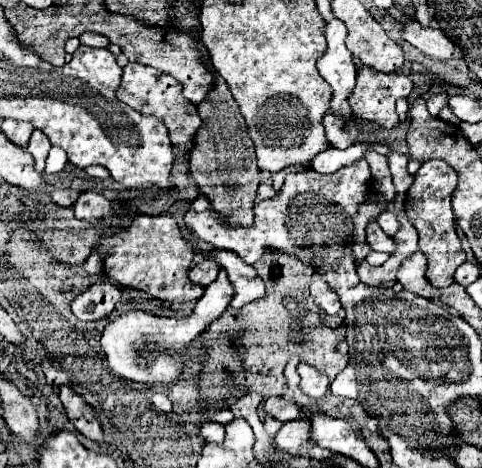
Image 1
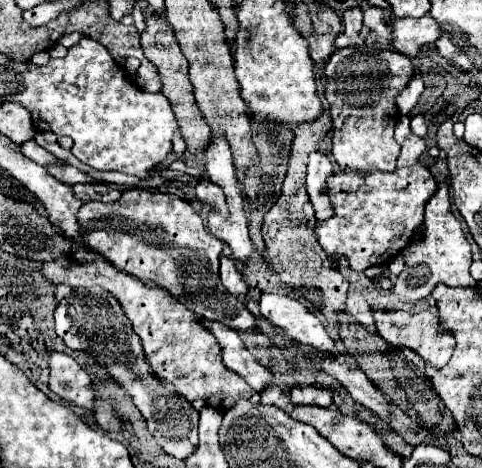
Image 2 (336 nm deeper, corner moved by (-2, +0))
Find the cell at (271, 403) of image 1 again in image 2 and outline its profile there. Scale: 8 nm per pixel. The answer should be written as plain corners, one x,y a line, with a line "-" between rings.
298,385
292,389
290,399
294,405
318,405
318,407
330,407
332,405
332,393
314,385

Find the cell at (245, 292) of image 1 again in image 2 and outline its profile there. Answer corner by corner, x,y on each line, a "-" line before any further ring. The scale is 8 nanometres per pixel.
262,293
260,313
272,325
276,325
280,331
284,331
288,337
302,345
310,345
318,351
334,349
334,341
326,333
320,319
314,313
310,313
304,305
300,305
296,299
290,299
286,295

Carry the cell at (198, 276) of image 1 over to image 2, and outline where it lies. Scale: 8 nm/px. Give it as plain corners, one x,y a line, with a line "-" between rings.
220,257
220,281
232,295
238,295
238,293
246,295
246,291
248,291
248,285
244,283
242,275
238,273
234,261
228,257

